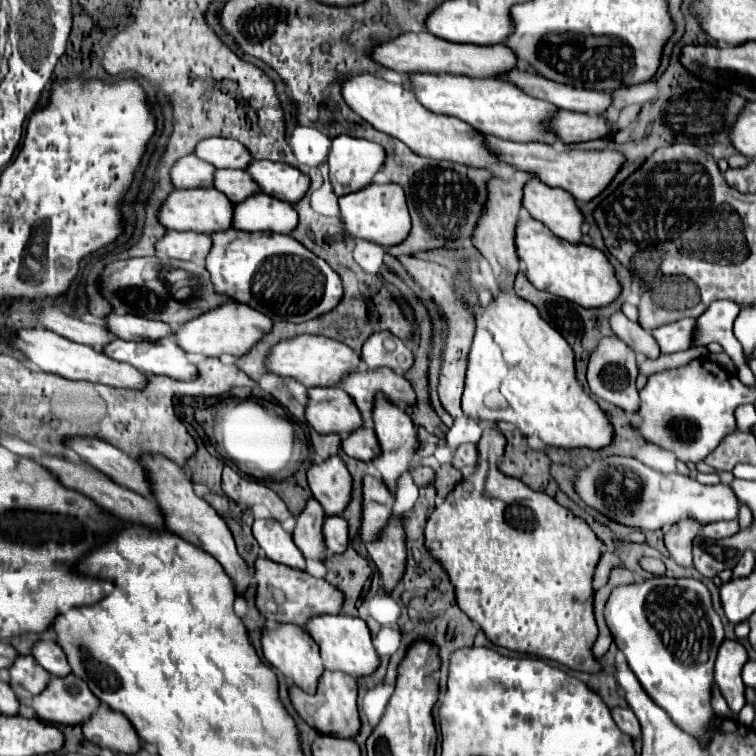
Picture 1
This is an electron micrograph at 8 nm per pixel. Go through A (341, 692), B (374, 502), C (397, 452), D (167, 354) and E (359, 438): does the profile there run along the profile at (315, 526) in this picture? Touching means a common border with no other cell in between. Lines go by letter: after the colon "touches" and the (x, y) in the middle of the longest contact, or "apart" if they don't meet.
A: apart
B: apart
C: apart
D: apart
E: apart

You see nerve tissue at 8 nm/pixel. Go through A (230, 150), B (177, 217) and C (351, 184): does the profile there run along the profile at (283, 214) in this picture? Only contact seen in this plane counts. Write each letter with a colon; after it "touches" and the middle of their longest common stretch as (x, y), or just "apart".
A: apart
B: touches (232, 215)
C: apart

